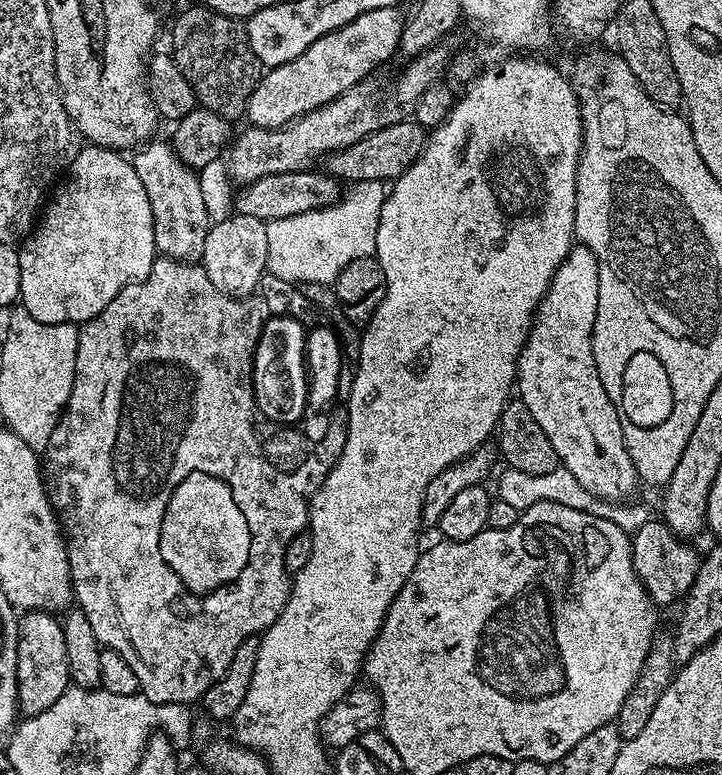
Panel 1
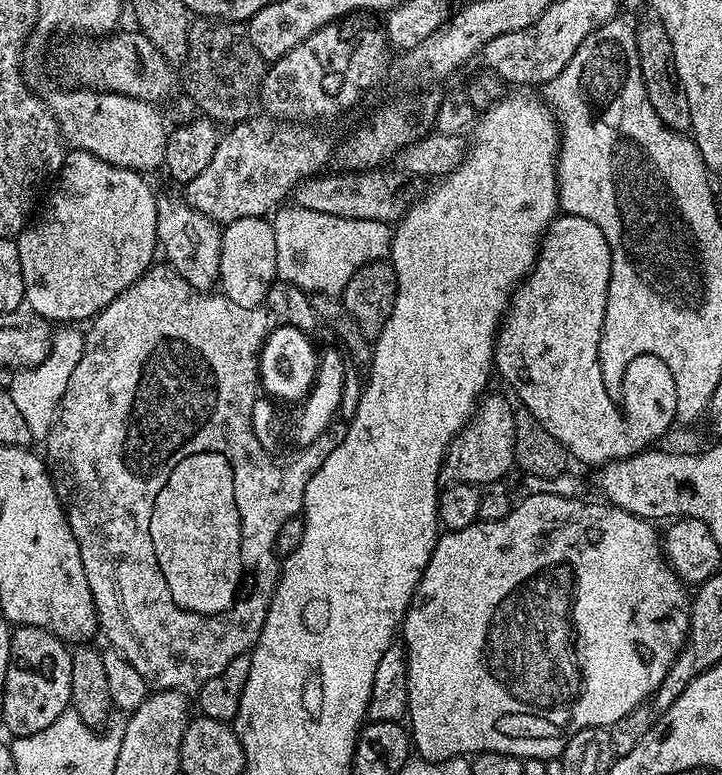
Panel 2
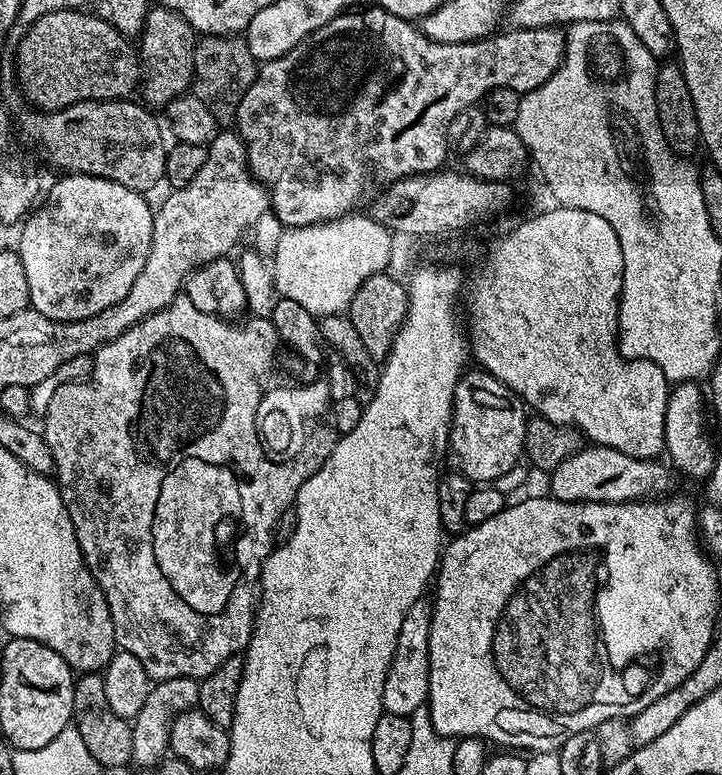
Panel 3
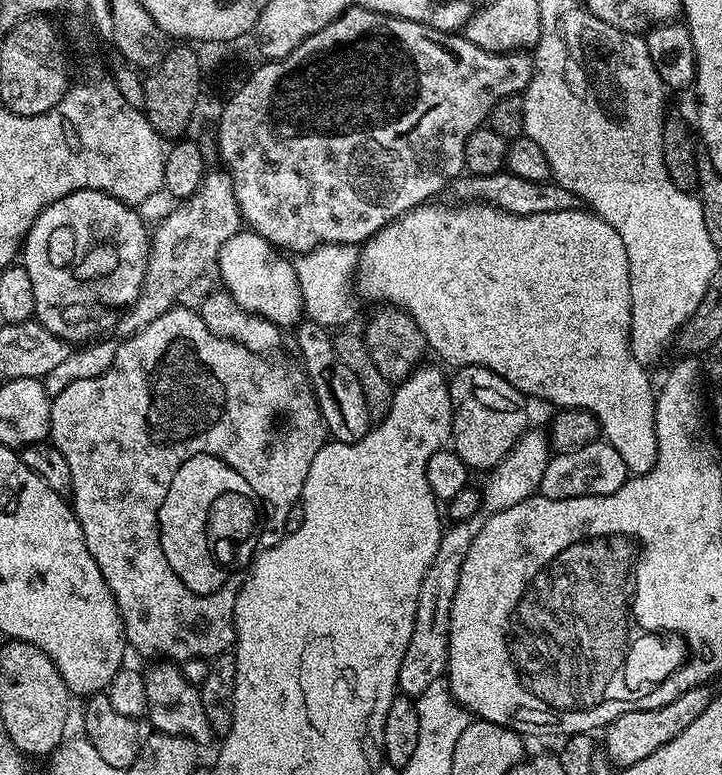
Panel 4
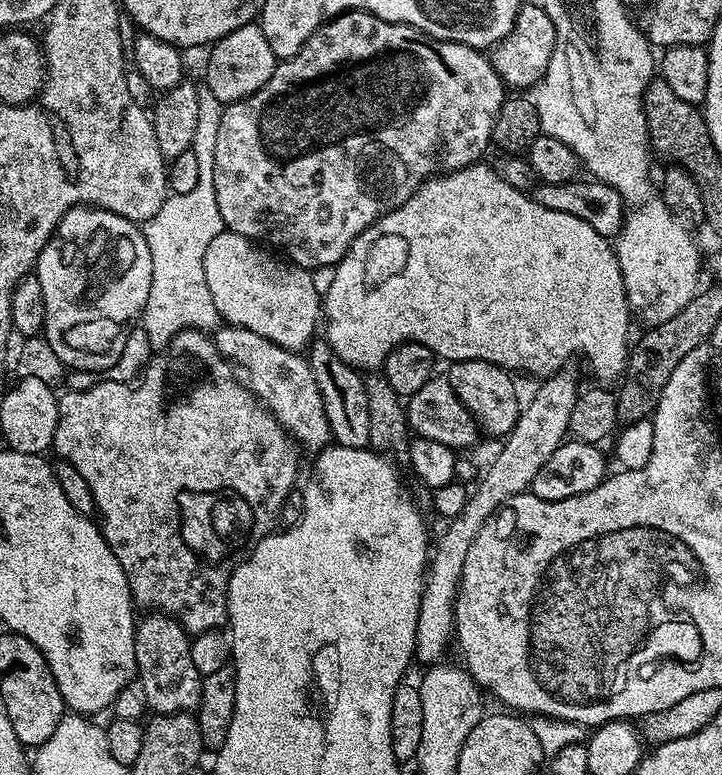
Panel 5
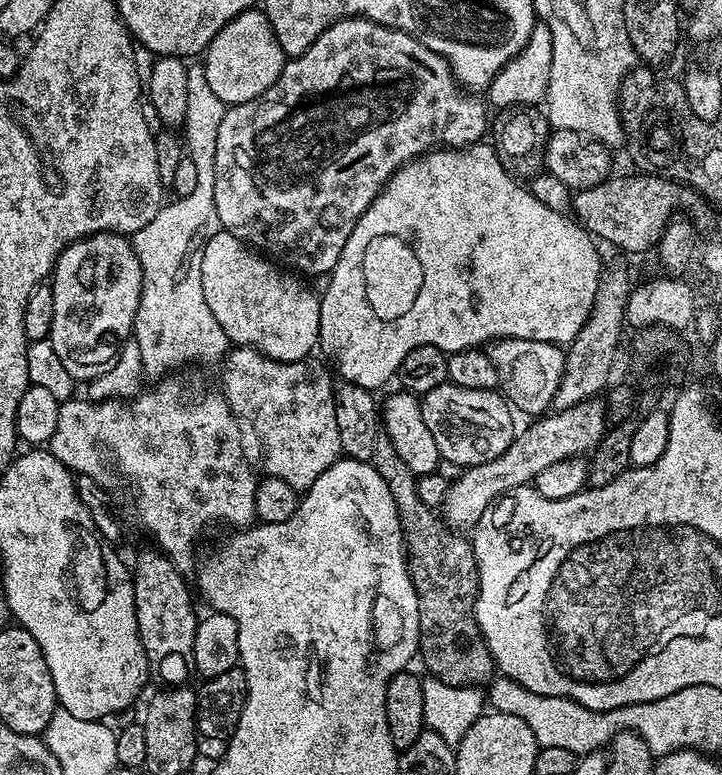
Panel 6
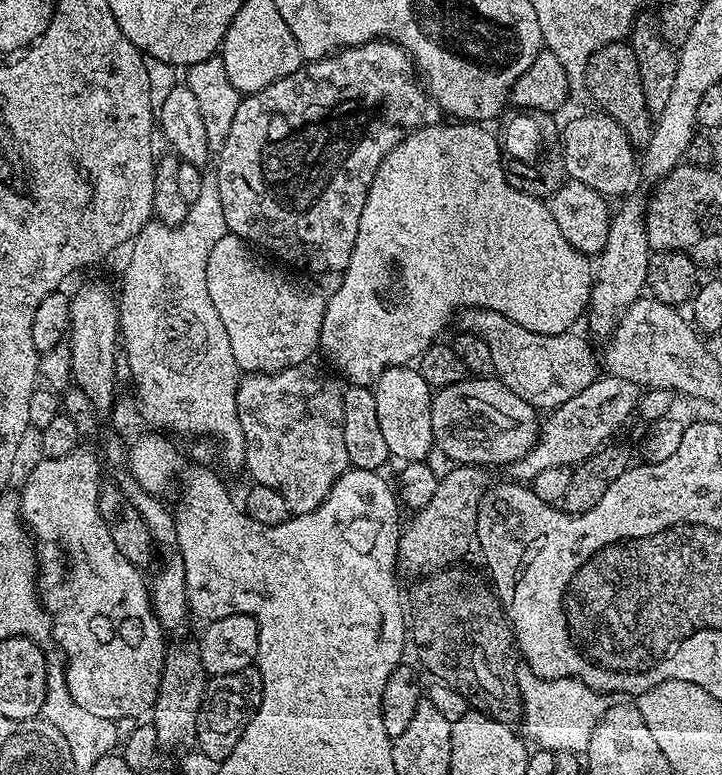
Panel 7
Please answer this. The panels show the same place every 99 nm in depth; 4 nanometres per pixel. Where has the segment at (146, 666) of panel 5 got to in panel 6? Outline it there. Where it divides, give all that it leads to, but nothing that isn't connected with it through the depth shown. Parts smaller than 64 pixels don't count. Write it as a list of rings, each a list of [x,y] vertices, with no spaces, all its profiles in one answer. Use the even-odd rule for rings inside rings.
[[[148,546],[148,549],[146,549],[145,552],[142,553],[141,556],[137,558],[136,568],[135,568],[135,564],[134,564],[134,571],[132,572],[132,585],[134,586],[134,606],[136,607],[136,617],[138,618],[138,634],[142,638],[142,650],[144,651],[144,653],[146,654],[146,658],[148,659],[148,671],[149,671],[149,673],[151,673],[151,675],[153,677],[155,677],[155,679],[156,679],[156,676],[157,676],[157,678],[160,679],[161,682],[162,682],[161,685],[164,685],[164,686],[184,686],[184,685],[187,685],[189,683],[189,681],[191,681],[191,680],[188,680],[188,679],[190,679],[190,678],[193,679],[193,676],[194,676],[194,669],[193,669],[192,663],[194,662],[194,634],[196,633],[196,626],[197,626],[197,623],[198,623],[198,615],[196,616],[196,608],[195,608],[194,605],[192,605],[193,589],[190,587],[190,584],[189,584],[190,589],[188,589],[188,584],[187,584],[186,581],[184,581],[184,576],[185,576],[185,573],[183,571],[181,571],[181,569],[176,567],[176,563],[173,562],[173,560],[170,559],[170,557],[165,556],[163,552],[157,550],[155,547],[152,547],[152,546]]]

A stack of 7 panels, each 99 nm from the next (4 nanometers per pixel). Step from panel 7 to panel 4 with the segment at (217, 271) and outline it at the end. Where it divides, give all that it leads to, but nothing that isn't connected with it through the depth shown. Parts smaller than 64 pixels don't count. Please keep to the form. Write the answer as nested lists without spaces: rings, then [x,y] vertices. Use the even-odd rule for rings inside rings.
[[[241,230],[222,246],[215,267],[220,268],[223,291],[229,292],[242,310],[288,330],[300,323],[304,316],[304,302],[293,261],[283,260],[280,256],[283,255],[269,240],[257,232]]]

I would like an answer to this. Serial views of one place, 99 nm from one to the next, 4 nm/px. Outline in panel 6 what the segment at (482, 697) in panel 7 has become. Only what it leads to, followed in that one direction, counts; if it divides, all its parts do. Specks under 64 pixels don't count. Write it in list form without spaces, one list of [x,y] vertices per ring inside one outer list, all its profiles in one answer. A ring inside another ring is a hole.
[[[385,433],[375,442],[370,461],[386,482],[398,510],[399,525],[404,534],[404,550],[408,553],[408,573],[418,594],[420,619],[419,659],[424,659],[427,675],[446,682],[446,686],[484,686],[493,679],[494,665],[484,645],[484,635],[476,625],[476,559],[471,539],[464,540],[459,531],[448,527],[443,517],[426,506],[418,497],[417,477],[407,469],[394,444]]]

